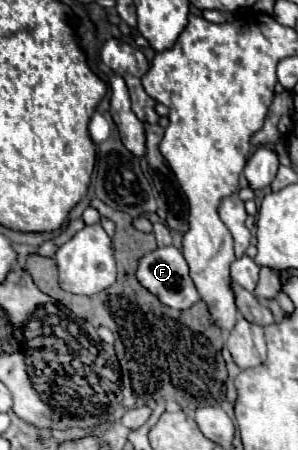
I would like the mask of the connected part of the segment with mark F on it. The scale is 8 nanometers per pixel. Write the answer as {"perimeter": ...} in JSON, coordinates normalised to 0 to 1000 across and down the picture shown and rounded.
{"perimeter":[[[550,547],[550,551],[530,551],[503,564],[490,564],[477,578],[470,578],[470,591],[463,591],[463,627],[497,640],[510,653],[523,653],[537,662],[537,671],[550,671],[557,680],[570,684],[591,684],[591,689],[631,689],[638,680],[651,680],[664,667],[671,667],[671,653],[631,609],[631,587],[624,587],[624,573],[611,569],[611,560],[584,547]]]}

